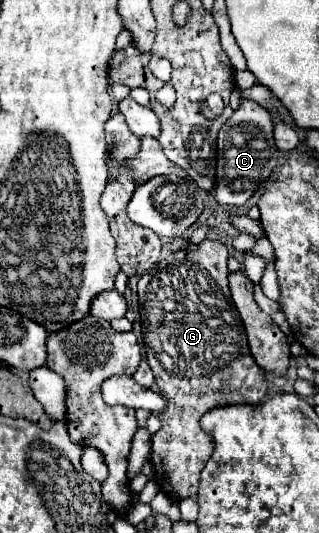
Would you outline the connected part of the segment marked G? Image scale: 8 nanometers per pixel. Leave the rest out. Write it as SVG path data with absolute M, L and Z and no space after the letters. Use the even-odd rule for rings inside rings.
M206 238L198 244L196 252L170 252L138 280L140 326L146 346L146 358L156 376L158 392L166 398L166 408L160 414L162 428L152 434L150 464L156 474L156 484L166 496L174 500L196 496L200 472L214 452L212 438L200 428L202 414L228 404L260 404L268 390L266 376L262 376L262 368L250 354L240 314L228 290L226 260L226 246L222 242L212 242Z

